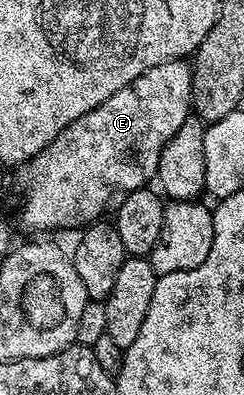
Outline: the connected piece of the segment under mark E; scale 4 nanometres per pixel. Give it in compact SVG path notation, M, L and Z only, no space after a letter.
M176 58L163 64L155 64L155 68L147 68L147 72L143 72L143 76L136 78L130 86L119 88L119 92L115 92L115 96L111 96L111 100L103 100L103 104L99 104L99 108L91 108L91 112L79 116L79 120L67 124L67 128L63 128L63 132L59 132L59 136L55 136L55 140L51 140L51 144L47 144L29 162L24 163L23 171L25 170L25 175L21 178L22 224L29 230L61 230L64 226L77 226L76 228L81 228L86 224L92 224L104 219L106 217L105 213L108 210L109 213L117 211L123 204L123 200L127 200L127 196L131 196L131 192L144 190L154 181L157 169L159 168L159 156L163 152L167 140L171 140L171 136L175 136L175 132L179 132L179 124L183 124L183 120L191 117L192 105L193 72L188 61Z

